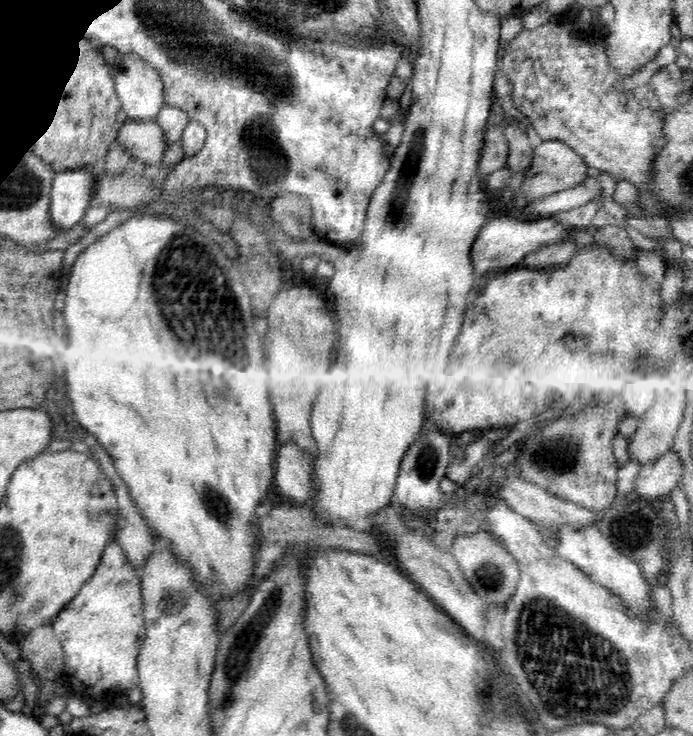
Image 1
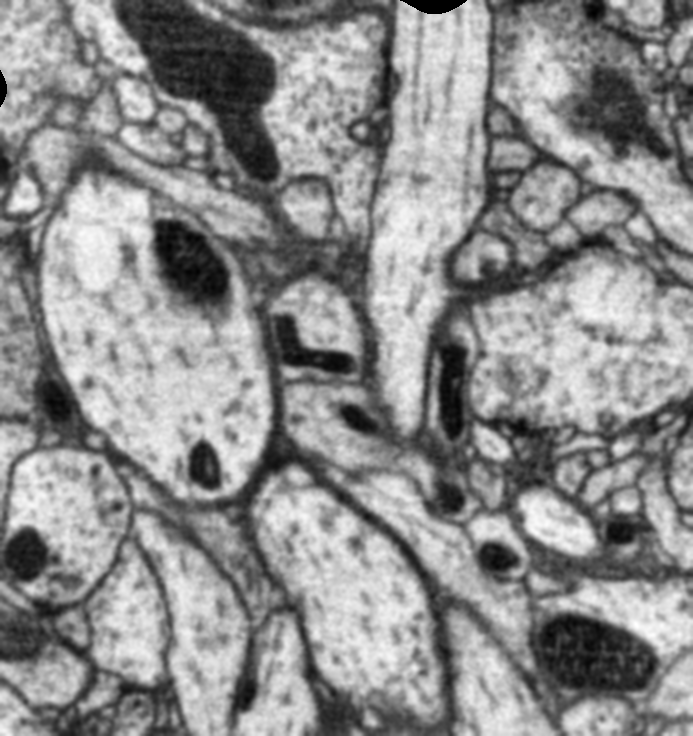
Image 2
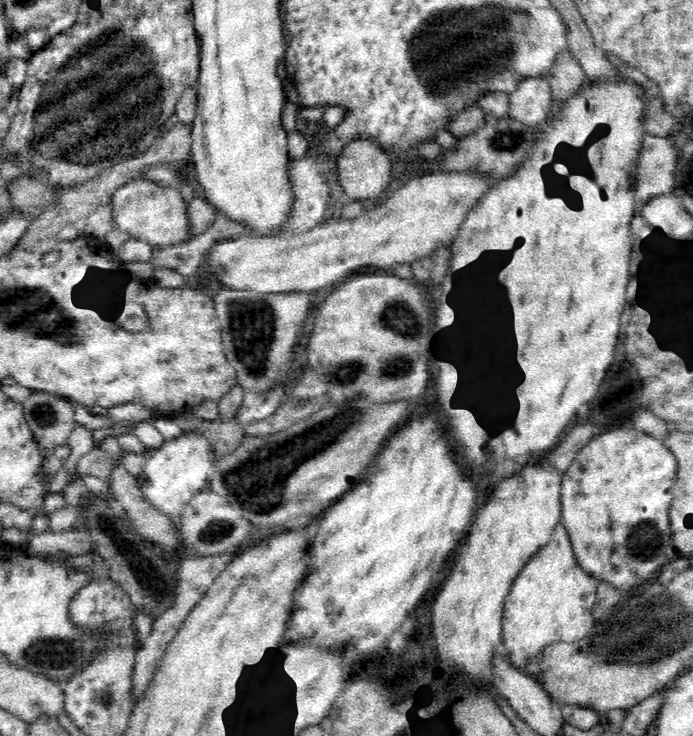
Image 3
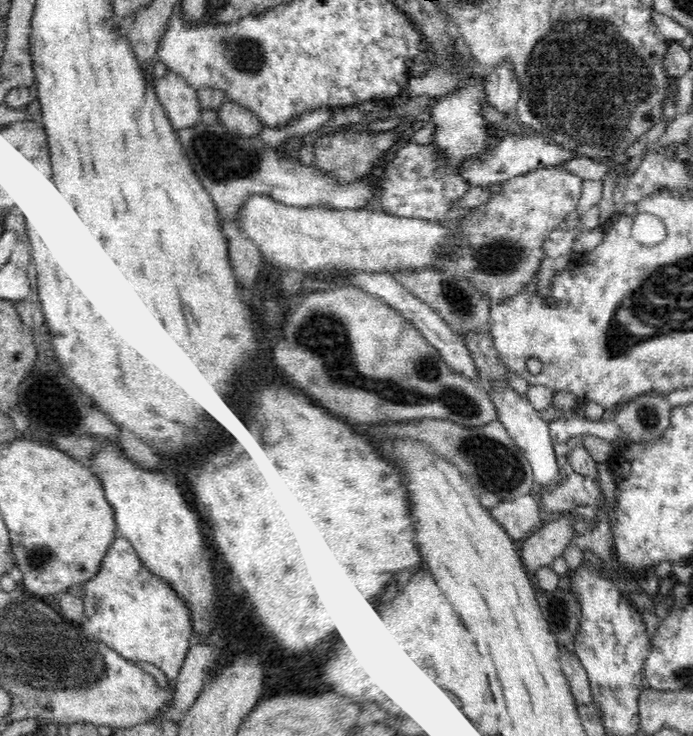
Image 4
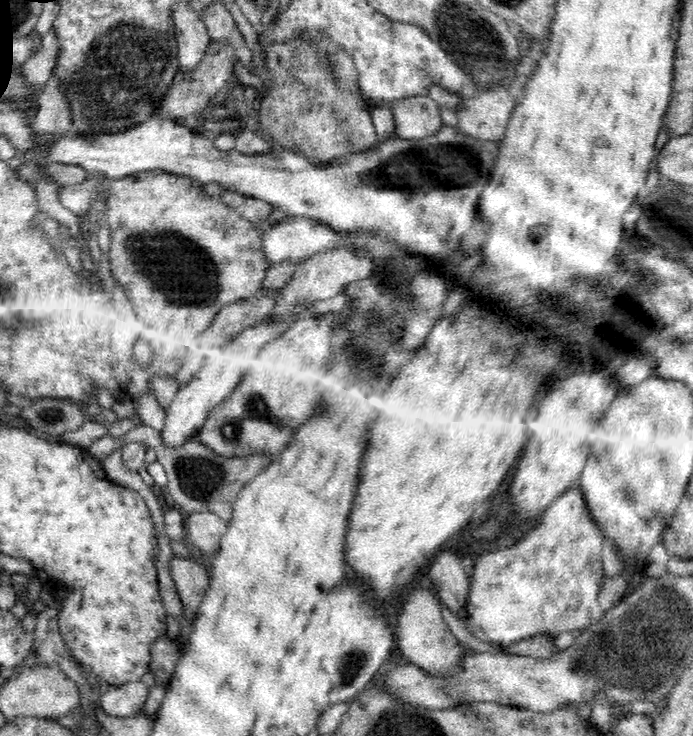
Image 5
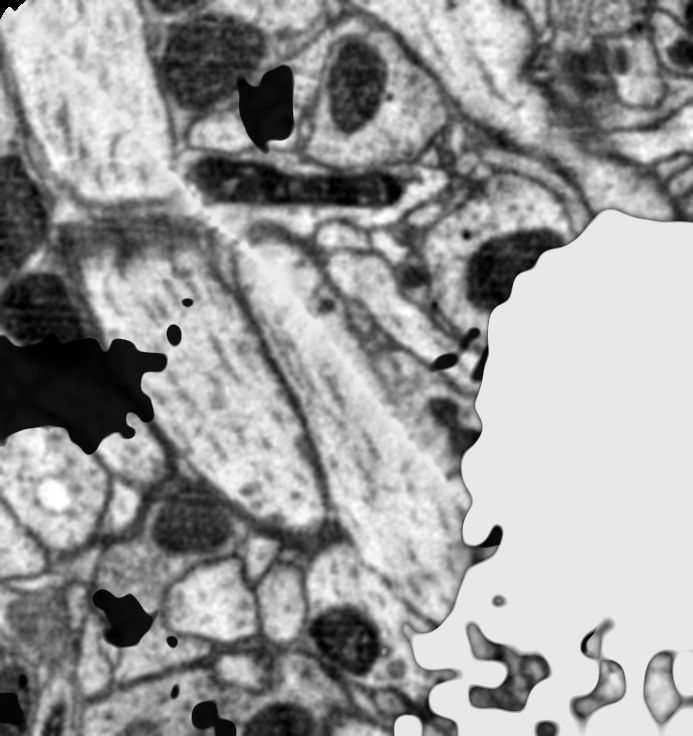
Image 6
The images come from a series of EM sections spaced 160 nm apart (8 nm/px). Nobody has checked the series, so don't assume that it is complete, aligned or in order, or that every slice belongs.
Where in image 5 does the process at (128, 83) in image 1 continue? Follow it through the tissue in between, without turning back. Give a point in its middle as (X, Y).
(483, 119)

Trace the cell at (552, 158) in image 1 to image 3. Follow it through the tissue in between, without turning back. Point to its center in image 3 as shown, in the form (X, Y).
(143, 212)

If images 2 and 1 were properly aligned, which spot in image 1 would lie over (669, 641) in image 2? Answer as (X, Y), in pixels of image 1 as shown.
(661, 657)

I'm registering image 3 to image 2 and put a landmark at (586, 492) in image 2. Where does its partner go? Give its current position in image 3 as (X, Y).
(113, 463)

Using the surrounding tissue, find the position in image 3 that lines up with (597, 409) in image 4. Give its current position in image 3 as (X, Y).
(105, 403)

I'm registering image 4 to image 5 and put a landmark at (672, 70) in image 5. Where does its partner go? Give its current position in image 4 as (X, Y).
(22, 40)

